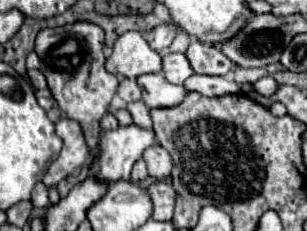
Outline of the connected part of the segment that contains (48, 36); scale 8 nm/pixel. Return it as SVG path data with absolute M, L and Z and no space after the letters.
M81 21L81 23L73 23L73 25L65 25L65 27L55 27L55 29L43 29L43 31L39 31L37 41L35 41L35 53L41 59L41 73L47 79L47 85L51 89L53 99L57 101L59 109L69 119L75 119L83 127L83 133L87 135L85 141L89 145L91 159L97 159L97 155L99 155L99 135L101 135L99 121L101 121L101 117L109 109L111 93L101 93L101 95L93 93L93 95L87 95L89 75L91 75L91 63L93 63L93 59L91 59L91 47L87 45L87 39L81 33L73 31L71 27L85 27L85 29L89 29L91 23Z

